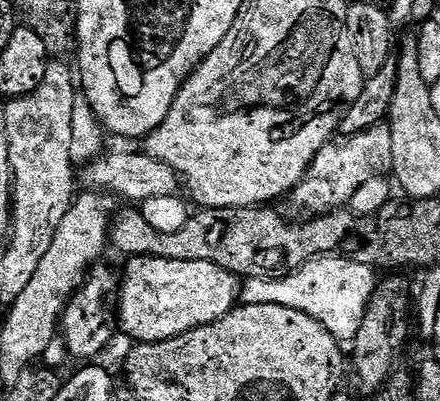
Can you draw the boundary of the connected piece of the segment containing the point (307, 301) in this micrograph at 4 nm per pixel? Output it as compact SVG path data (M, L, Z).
M316 256L308 264L284 274L280 280L247 280L241 288L241 300L244 304L289 306L321 322L336 340L350 342L355 339L375 292L376 281L363 280L363 275L365 269L361 262L346 260L343 256Z

